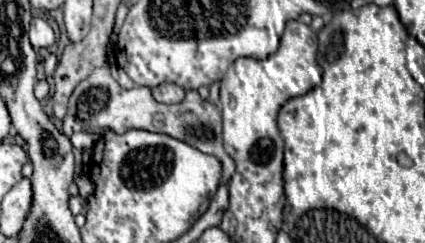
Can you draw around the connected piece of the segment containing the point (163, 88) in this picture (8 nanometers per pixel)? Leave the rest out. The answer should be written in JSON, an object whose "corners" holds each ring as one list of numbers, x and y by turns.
{"corners":[[172,83,158,85,152,89,152,97,158,103,180,103,180,101,184,101,184,95,186,95,186,91,178,85,172,85]]}

